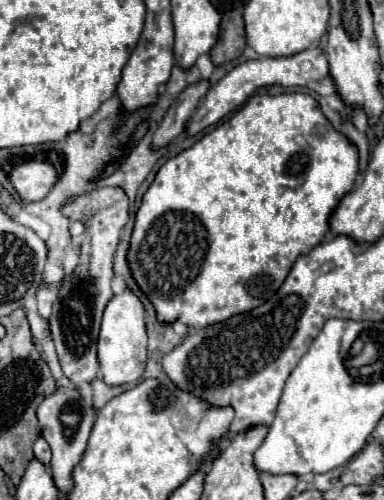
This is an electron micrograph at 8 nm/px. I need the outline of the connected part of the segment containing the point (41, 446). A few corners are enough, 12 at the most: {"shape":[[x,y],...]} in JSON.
{"shape":[[44,437],[34,443],[34,457],[50,463],[50,445]]}

